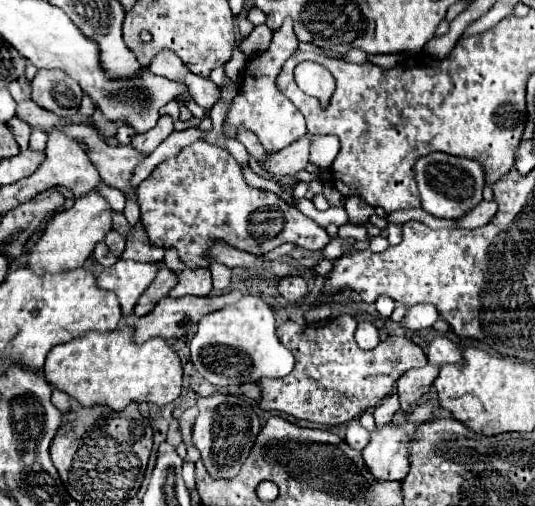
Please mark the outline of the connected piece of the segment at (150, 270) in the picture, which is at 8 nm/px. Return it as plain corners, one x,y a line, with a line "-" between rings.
118,259
114,267
104,269
100,273
98,285
100,289
116,293
122,307
122,315
130,317
134,313
134,305
138,303
146,287
154,281
156,273
156,263
134,263

